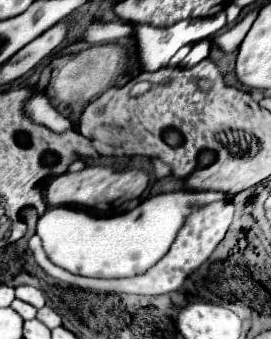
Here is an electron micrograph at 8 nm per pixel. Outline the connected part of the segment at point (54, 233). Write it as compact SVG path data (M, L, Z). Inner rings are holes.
M167 192L147 198L125 214L107 218L57 206L49 208L39 218L37 234L43 242L47 258L71 274L93 278L127 278L143 274L167 254L181 222L185 222L187 212L191 212L191 206L203 206L225 198L227 196L223 192Z

